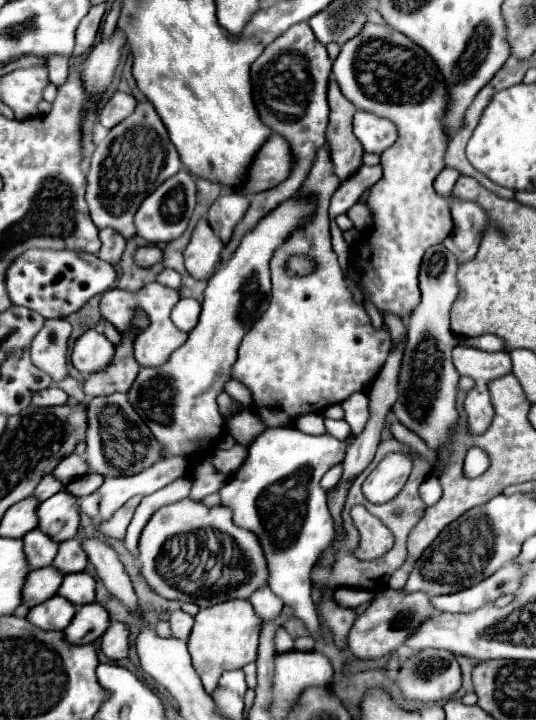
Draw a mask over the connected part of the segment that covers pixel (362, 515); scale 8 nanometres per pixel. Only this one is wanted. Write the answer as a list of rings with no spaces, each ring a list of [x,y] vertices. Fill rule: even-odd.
[[[364,506],[352,508],[352,520],[360,532],[360,546],[356,556],[360,560],[374,560],[387,553],[394,545],[394,536],[390,530],[380,524]]]

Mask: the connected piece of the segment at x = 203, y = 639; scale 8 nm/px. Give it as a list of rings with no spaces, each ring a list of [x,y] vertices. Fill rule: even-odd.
[[[228,600],[204,608],[196,614],[192,634],[188,636],[188,650],[192,656],[194,670],[198,672],[208,694],[216,688],[218,678],[224,670],[236,670],[256,660],[260,628],[260,620],[254,614],[254,608],[248,600]]]

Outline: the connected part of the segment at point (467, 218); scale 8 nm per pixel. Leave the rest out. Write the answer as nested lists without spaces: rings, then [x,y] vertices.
[[[452,200],[452,218],[454,230],[452,236],[444,240],[444,246],[458,258],[458,264],[464,264],[474,258],[480,244],[482,228],[486,226],[488,218],[480,206],[462,200]]]

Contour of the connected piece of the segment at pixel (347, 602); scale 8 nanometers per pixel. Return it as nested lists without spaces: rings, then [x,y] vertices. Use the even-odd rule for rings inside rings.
[[[342,587],[334,593],[334,598],[340,606],[356,609],[358,606],[371,601],[374,594],[361,588]]]

